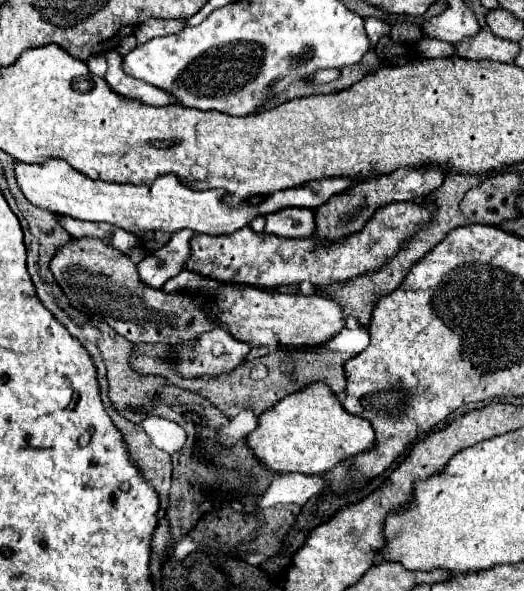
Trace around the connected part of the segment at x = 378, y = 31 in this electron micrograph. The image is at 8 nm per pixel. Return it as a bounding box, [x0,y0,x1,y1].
[364,18,392,46]

